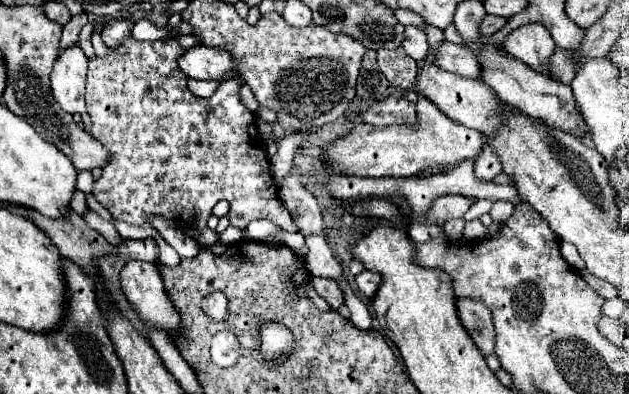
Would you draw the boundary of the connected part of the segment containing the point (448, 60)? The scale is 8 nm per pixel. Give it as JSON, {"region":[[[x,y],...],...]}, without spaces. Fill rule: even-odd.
{"region":[[[443,40],[435,50],[435,64],[443,70],[455,72],[465,78],[479,78],[479,62],[473,58],[473,52],[465,50],[463,46],[457,46],[449,40]]]}

